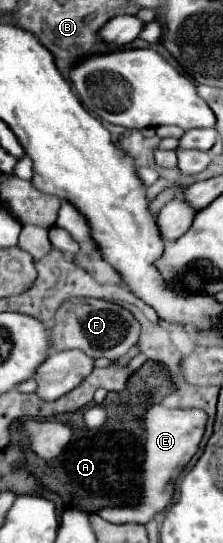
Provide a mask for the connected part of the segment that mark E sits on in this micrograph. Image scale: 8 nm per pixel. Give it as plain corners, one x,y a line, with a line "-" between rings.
153,404
145,412
145,462
143,462
143,496
137,506
121,508
103,508
99,516
111,524
147,524
157,512
165,510
173,496
173,484
181,476
183,468
189,464
193,454
199,448
199,442
205,432
207,414
203,410
167,410
159,404

